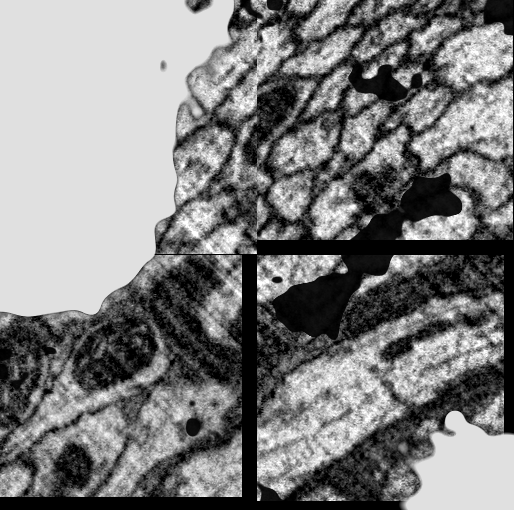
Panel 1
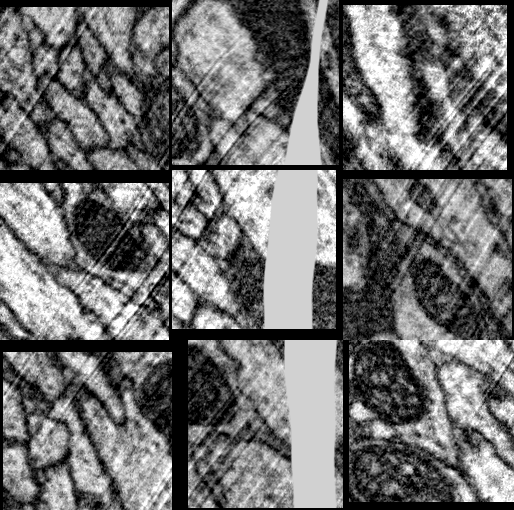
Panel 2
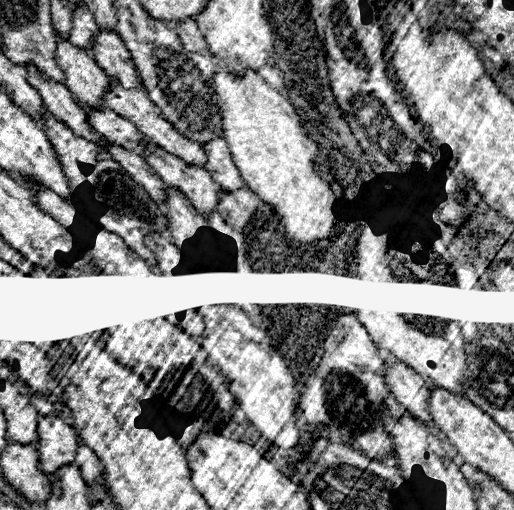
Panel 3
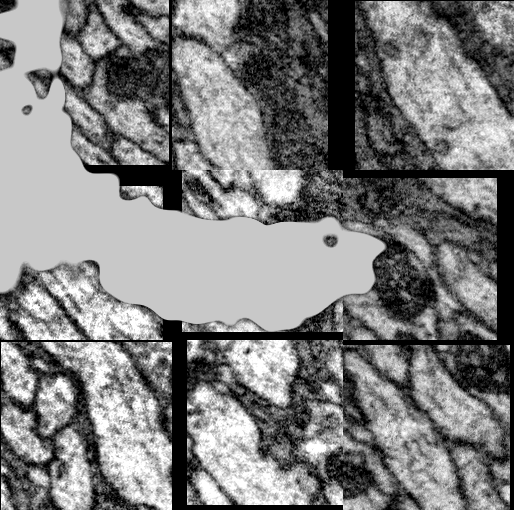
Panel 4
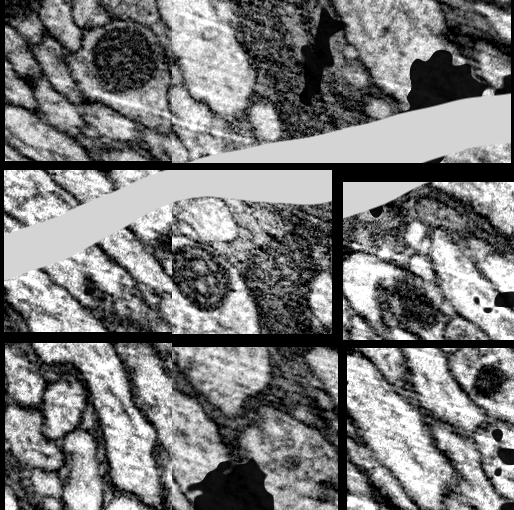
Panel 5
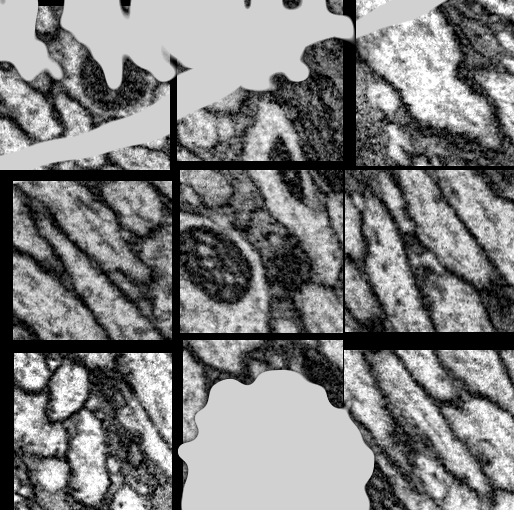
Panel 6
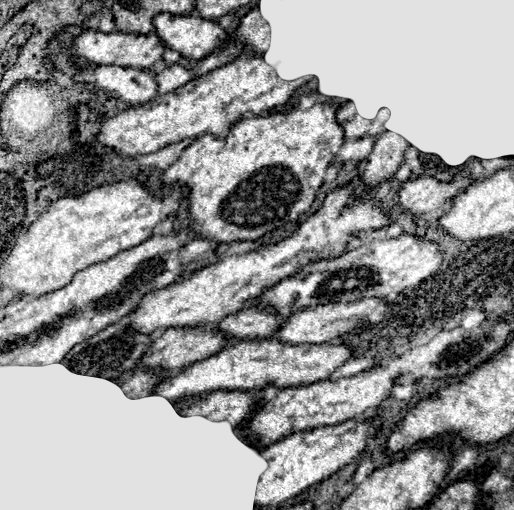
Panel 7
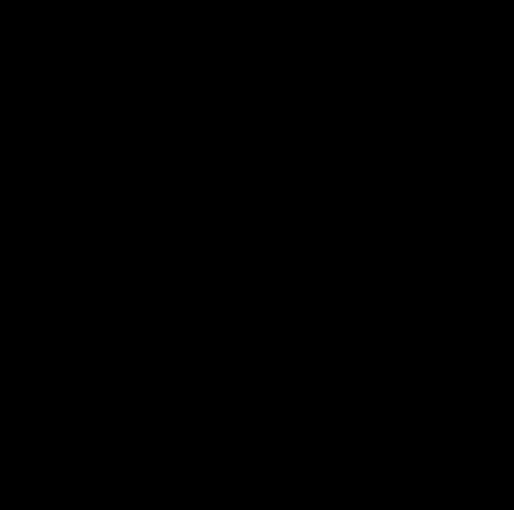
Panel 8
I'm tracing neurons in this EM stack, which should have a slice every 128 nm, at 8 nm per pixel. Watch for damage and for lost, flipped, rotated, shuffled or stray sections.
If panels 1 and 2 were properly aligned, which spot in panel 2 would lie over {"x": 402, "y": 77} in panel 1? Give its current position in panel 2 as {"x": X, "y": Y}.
{"x": 84, "y": 103}

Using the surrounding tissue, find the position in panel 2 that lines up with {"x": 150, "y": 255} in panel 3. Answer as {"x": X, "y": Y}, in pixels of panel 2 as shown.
{"x": 132, "y": 289}

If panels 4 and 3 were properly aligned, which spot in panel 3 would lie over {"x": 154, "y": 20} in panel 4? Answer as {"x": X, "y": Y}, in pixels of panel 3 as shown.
{"x": 158, "y": 15}

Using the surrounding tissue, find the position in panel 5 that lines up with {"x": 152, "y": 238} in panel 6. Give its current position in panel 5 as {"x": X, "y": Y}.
{"x": 144, "y": 226}

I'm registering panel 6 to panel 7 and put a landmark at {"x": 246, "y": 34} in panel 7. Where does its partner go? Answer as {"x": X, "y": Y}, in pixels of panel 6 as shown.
{"x": 60, "y": 325}

